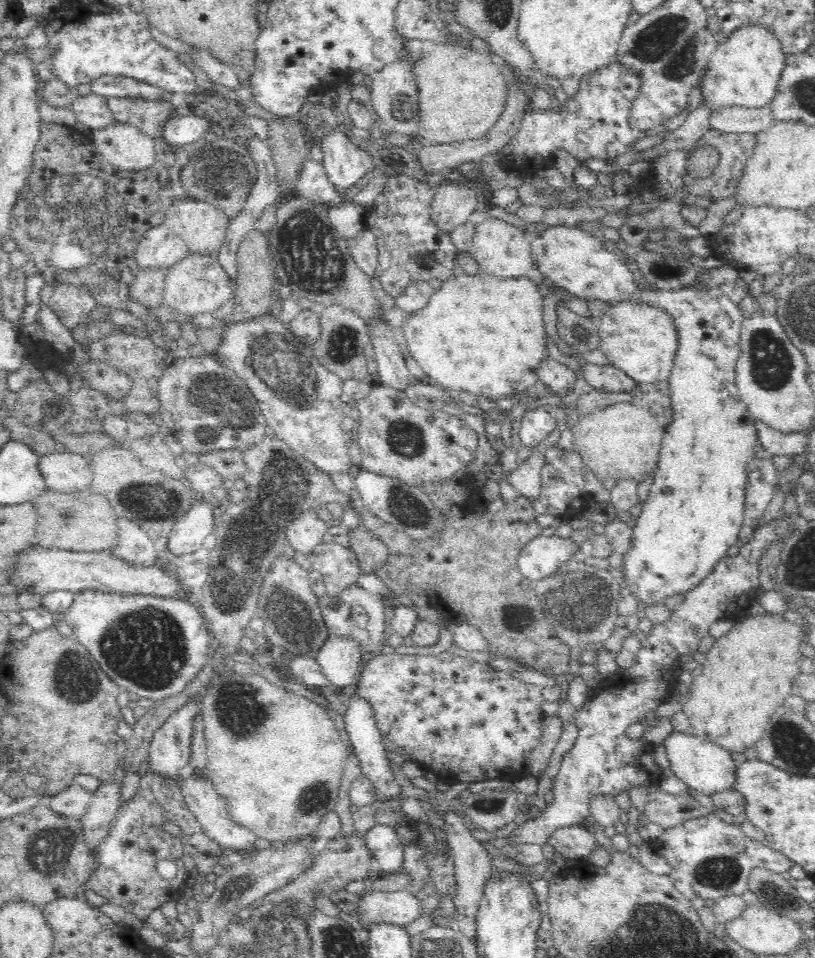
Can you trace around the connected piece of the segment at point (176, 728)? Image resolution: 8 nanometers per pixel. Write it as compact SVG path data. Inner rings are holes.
M199 698L189 700L169 716L158 730L153 732L149 743L150 771L164 777L177 779L180 769L190 761L194 722L202 709Z

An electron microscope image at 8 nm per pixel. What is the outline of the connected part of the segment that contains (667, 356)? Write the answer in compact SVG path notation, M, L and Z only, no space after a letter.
M624 300L611 305L603 318L597 320L599 328L599 349L608 358L610 365L628 374L637 384L668 381L675 364L679 348L679 331L674 318L664 308L653 306L642 300Z

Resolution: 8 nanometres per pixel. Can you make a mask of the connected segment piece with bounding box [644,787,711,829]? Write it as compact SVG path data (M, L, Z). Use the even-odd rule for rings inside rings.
M657 787L648 796L644 816L650 823L656 823L664 829L711 814L708 807L702 806L698 799L691 796L668 794Z

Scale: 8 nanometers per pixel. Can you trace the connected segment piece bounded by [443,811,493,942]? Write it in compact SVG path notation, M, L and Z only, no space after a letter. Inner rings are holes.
M449 811L444 816L445 826L444 832L447 835L446 842L448 847L453 851L455 861L455 877L456 877L456 896L453 903L456 906L456 929L459 930L465 938L476 942L477 930L477 912L479 902L482 900L484 888L488 884L488 880L493 876L492 862L488 857L489 852L474 837L473 832L466 828L462 818L457 812Z

